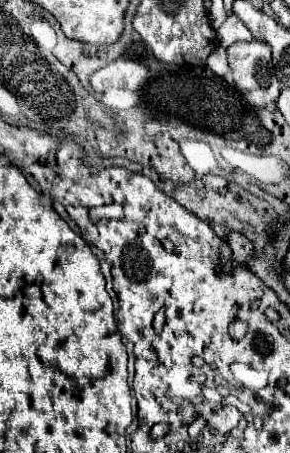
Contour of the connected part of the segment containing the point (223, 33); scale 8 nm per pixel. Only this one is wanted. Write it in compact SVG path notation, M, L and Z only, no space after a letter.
M228 16L226 22L216 30L216 34L218 34L220 46L224 46L224 48L228 48L240 40L252 40L252 34L248 32L248 28L234 16Z

